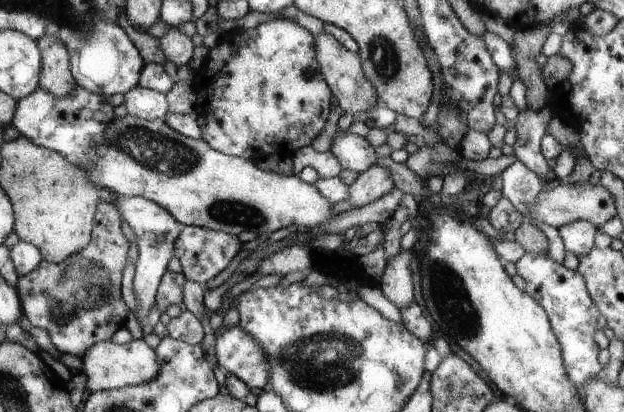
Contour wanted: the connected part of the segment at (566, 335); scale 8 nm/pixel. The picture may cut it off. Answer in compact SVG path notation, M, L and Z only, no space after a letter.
M524 254L518 262L516 269L525 281L526 286L523 292L530 294L540 307L544 308L552 332L558 340L561 348L561 356L566 368L566 374L570 382L574 384L576 392L584 390L584 384L588 380L602 377L602 364L598 361L600 349L594 341L594 334L607 326L604 316L592 302L584 278L574 270L568 270L560 262L554 262L548 254Z

